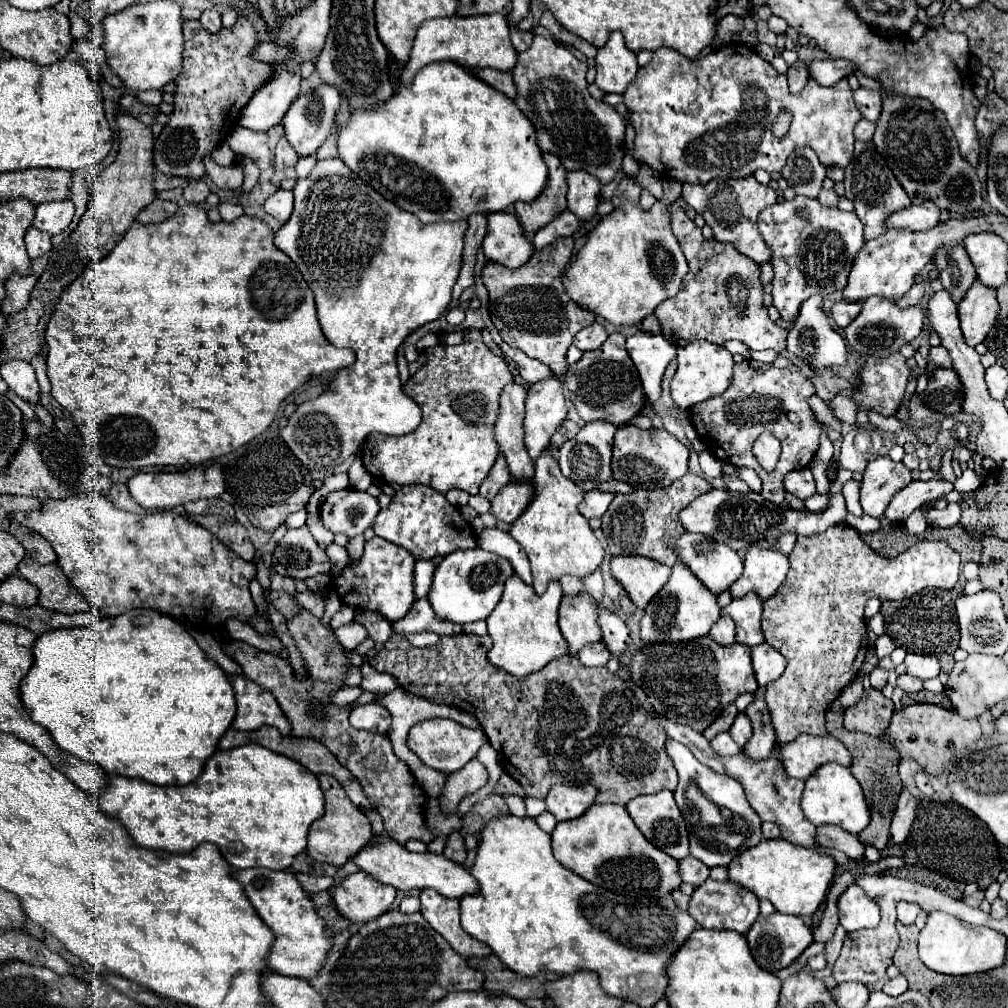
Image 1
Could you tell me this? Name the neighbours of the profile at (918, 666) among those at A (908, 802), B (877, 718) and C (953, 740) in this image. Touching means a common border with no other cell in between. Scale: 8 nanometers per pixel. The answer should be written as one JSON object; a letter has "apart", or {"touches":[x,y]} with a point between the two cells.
{"A":"apart","B":"apart","C":"apart"}

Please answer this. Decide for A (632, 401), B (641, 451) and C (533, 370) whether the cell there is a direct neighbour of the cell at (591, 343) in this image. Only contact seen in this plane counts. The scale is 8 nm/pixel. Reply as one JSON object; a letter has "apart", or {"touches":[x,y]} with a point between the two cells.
{"A":{"touches":[597,347]},"B":"apart","C":"apart"}

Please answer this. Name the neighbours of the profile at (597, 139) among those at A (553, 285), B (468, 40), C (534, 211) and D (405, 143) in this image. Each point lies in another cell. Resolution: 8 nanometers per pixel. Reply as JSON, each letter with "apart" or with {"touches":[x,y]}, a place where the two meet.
{"A":"apart","B":{"touches":[515,62]},"C":{"touches":[558,158]},"D":{"touches":[530,122]}}

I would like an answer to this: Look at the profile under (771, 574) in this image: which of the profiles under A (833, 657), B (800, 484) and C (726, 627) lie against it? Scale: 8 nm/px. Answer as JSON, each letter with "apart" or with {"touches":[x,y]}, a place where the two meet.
{"A":{"touches":[783,580]},"B":"apart","C":"apart"}

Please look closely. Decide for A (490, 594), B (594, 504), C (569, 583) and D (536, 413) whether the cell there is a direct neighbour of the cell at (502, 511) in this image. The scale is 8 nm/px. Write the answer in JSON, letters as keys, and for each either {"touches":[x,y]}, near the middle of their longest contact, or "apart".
{"A":"apart","B":"apart","C":"apart","D":"apart"}

